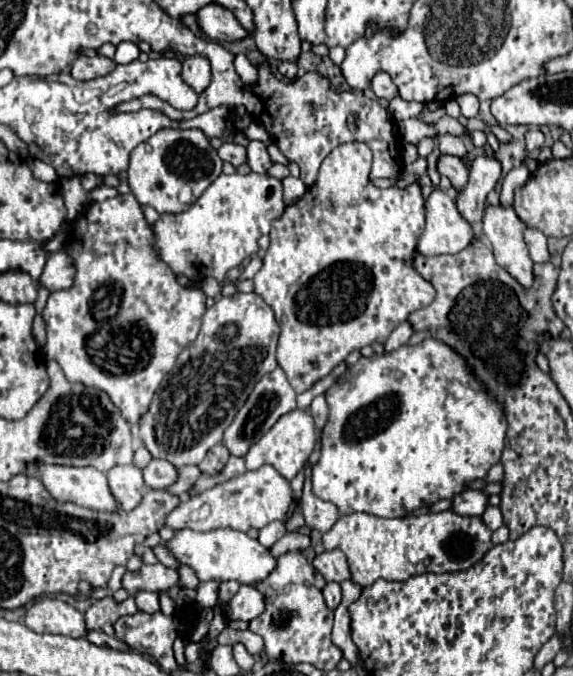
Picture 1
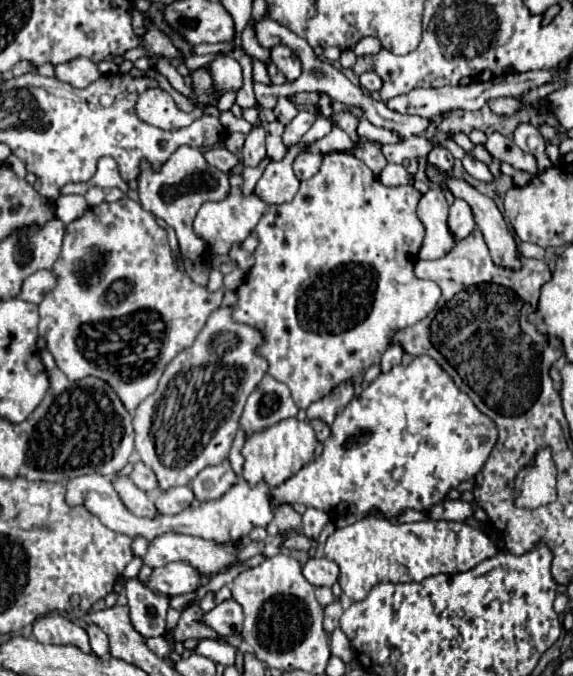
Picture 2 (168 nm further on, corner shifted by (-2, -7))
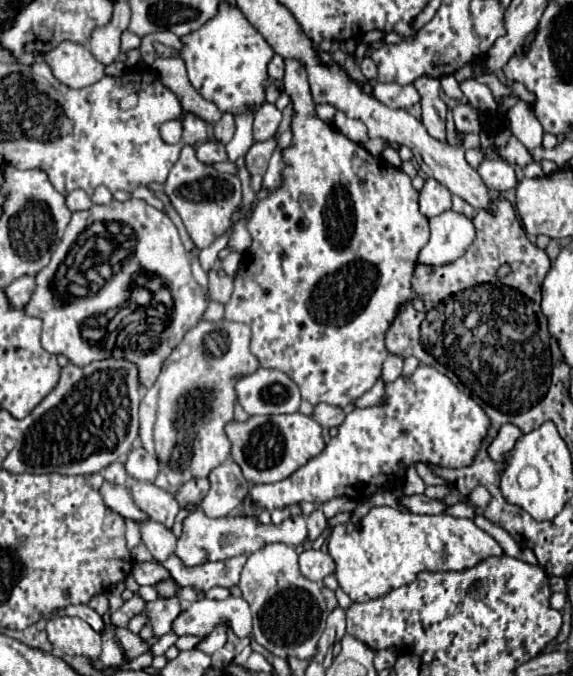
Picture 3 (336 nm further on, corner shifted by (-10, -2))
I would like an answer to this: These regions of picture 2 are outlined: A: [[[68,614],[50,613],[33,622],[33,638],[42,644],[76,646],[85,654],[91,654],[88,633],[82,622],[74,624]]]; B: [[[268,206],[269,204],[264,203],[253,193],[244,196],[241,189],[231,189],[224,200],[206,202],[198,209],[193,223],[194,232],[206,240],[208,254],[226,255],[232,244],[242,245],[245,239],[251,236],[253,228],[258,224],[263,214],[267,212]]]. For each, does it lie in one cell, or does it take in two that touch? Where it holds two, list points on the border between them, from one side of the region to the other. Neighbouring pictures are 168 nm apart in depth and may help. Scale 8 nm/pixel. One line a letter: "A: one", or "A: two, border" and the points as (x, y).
A: one
B: one

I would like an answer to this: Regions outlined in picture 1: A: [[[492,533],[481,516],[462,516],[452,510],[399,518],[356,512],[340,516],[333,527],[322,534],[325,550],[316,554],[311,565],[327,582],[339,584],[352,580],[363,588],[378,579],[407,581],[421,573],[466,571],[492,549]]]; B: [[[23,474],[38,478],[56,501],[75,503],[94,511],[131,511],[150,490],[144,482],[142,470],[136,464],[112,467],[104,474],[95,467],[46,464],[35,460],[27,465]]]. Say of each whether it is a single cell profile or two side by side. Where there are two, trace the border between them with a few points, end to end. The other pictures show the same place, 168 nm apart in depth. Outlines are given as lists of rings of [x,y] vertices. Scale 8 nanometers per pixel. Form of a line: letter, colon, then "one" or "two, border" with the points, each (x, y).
A: two, border (325, 550), (338, 548), (343, 553), (349, 565), (351, 579)
B: two, border (105, 474), (107, 486), (119, 509)

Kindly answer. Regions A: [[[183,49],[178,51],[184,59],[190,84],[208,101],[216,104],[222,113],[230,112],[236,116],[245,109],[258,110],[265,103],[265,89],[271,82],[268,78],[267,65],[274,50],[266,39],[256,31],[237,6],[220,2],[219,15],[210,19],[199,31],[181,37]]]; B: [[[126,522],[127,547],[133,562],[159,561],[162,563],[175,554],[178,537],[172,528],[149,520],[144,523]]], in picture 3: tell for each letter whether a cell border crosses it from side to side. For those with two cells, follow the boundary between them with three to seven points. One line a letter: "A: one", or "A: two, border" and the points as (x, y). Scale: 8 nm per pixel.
A: one
B: two, border (139, 524), (141, 538), (154, 559)

